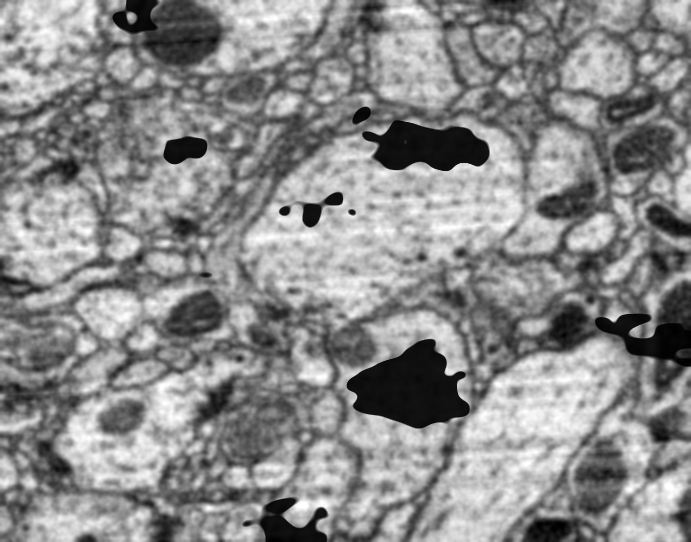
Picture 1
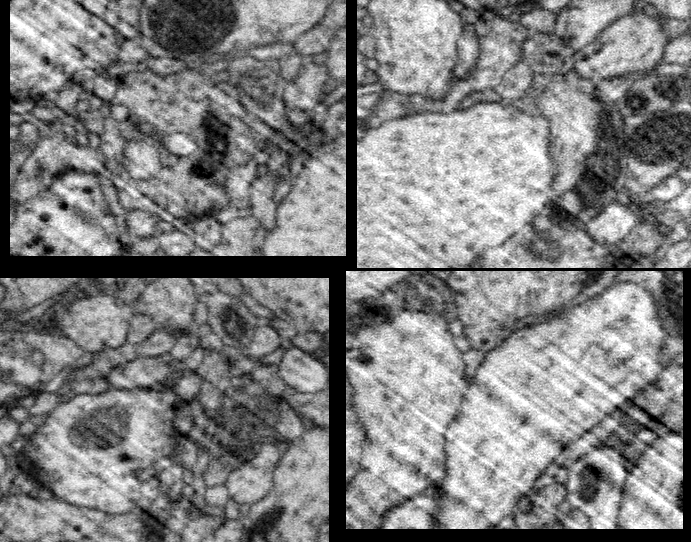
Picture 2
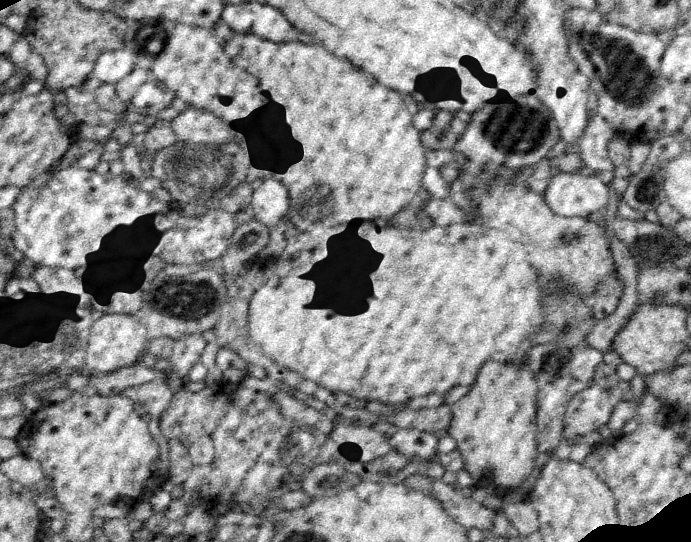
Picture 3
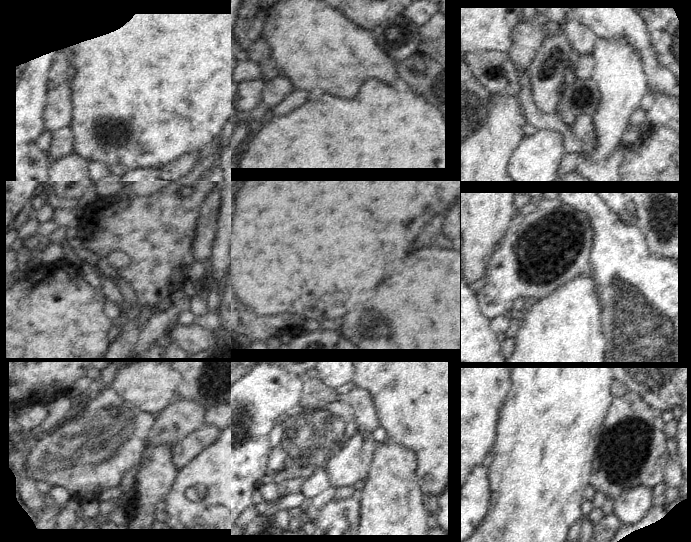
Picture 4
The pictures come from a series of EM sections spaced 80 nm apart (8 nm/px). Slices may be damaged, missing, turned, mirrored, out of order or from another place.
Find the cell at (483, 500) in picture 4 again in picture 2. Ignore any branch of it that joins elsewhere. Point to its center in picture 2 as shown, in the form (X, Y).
(411, 521)

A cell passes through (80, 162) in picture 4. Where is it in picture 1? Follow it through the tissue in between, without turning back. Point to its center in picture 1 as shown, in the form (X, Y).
(122, 63)

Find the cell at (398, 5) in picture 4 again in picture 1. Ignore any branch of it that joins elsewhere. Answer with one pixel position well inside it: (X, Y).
(472, 68)

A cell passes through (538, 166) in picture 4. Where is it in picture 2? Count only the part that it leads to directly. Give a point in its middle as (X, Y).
(612, 225)

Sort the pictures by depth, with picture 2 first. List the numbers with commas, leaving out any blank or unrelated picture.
2, 1, 3, 4

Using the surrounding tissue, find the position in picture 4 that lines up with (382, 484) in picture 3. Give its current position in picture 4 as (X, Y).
(223, 118)

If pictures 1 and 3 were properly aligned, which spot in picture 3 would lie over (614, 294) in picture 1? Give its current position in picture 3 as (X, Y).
(575, 132)

